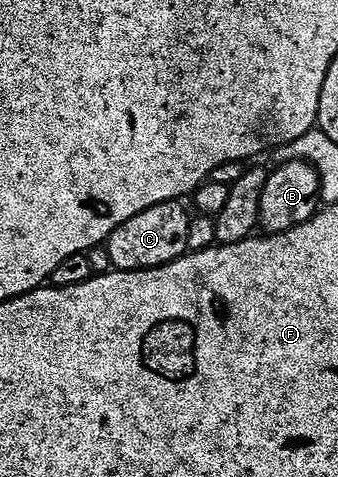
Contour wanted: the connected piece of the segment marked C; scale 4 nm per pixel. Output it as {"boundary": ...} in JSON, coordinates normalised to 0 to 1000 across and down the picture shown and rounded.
{"boundary":[[[536,419],[491,421],[479,430],[453,430],[444,438],[414,442],[391,459],[370,463],[364,472],[337,482],[308,520],[322,553],[349,568],[393,568],[402,564],[464,564],[473,556],[494,556],[500,547],[518,547],[524,539],[553,528],[562,512],[565,449],[550,449]]]}

